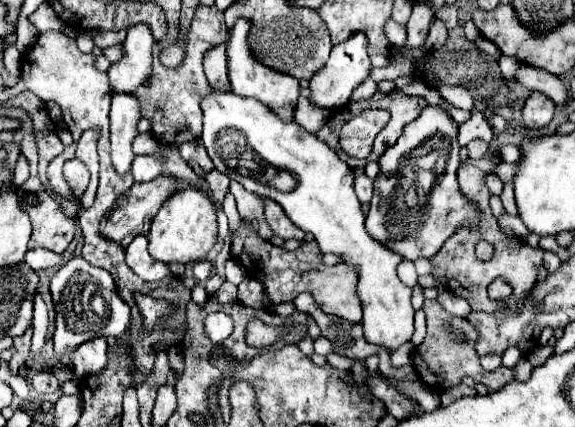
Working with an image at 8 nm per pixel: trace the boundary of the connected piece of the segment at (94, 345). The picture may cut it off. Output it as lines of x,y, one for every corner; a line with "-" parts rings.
96,337
96,339
90,339
88,343
82,343
72,353
72,365
76,375
82,379
90,373
100,371
106,365
106,349
108,349
108,343
104,337

